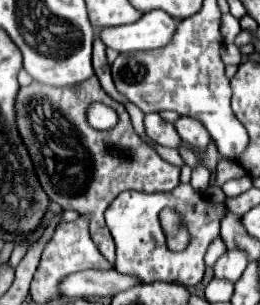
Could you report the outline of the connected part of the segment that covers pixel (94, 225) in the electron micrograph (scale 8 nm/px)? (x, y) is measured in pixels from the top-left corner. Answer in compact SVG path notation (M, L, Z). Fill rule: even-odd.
M97 77L67 89L41 85L37 81L29 87L21 87L17 95L17 119L19 133L35 163L37 177L51 201L63 209L87 215L93 243L99 247L103 257L115 265L115 243L103 219L105 209L127 189L145 193L165 193L175 189L179 185L177 167L163 161L155 149L143 143L143 139L133 131L123 103L107 97ZM95 101L101 101L119 113L119 123L113 129L97 131L89 127L85 111Z

